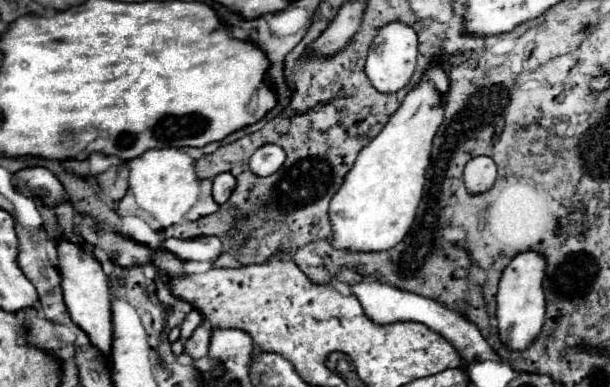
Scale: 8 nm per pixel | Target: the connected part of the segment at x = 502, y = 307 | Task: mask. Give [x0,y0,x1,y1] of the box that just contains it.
[496,251,546,349]

